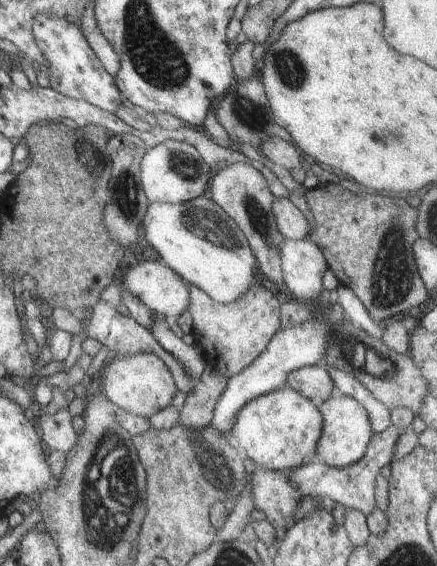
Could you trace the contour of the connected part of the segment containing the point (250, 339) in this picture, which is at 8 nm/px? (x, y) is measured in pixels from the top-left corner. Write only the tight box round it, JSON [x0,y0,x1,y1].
[188,282,281,378]

